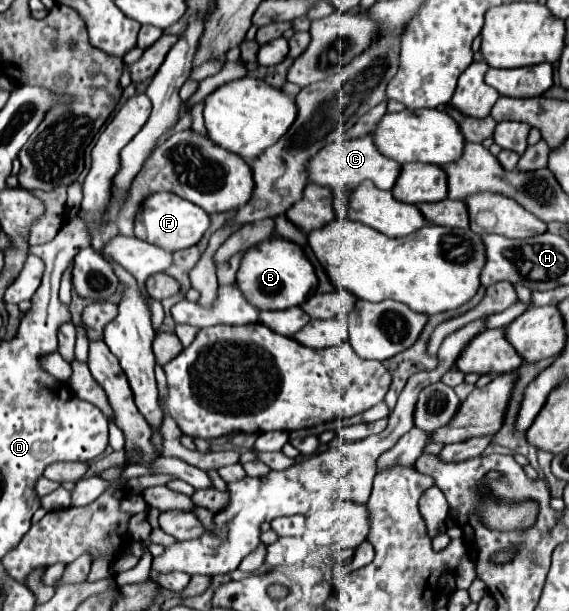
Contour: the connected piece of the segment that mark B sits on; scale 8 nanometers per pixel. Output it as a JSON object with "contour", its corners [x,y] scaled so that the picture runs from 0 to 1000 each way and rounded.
{"contour":[[[471,391],[436,408],[425,421],[415,463],[432,489],[453,506],[510,506],[531,499],[545,483],[555,480],[559,457],[548,430],[538,424],[524,398],[503,391]]]}

